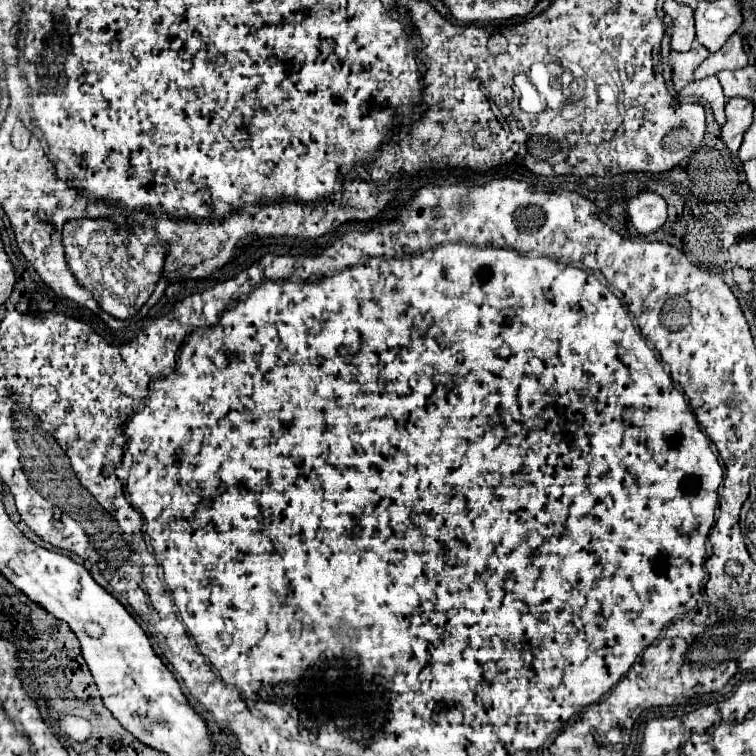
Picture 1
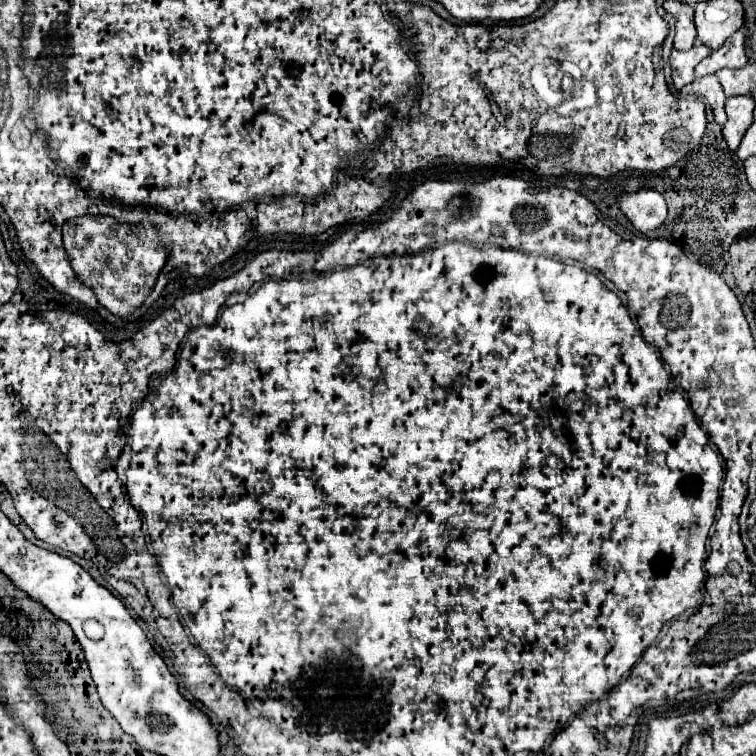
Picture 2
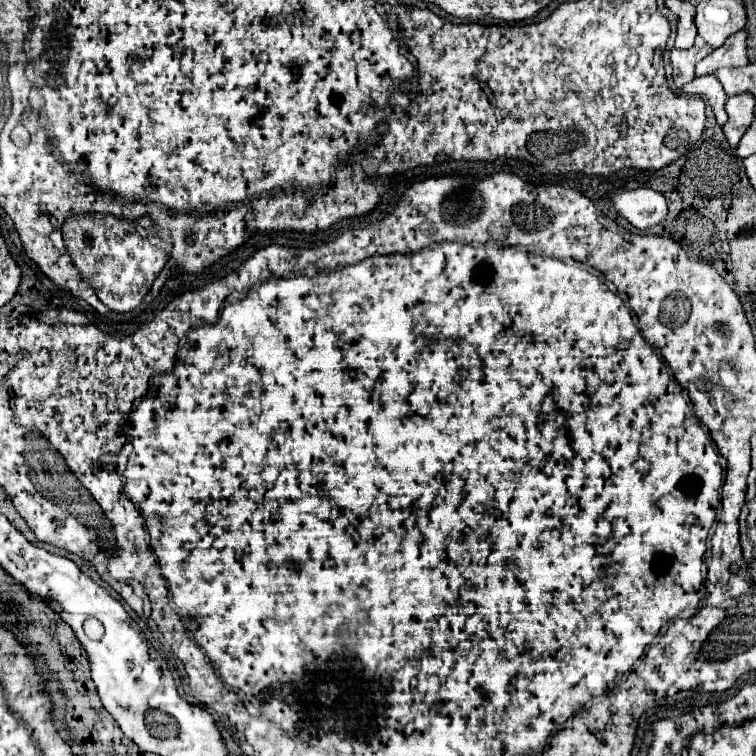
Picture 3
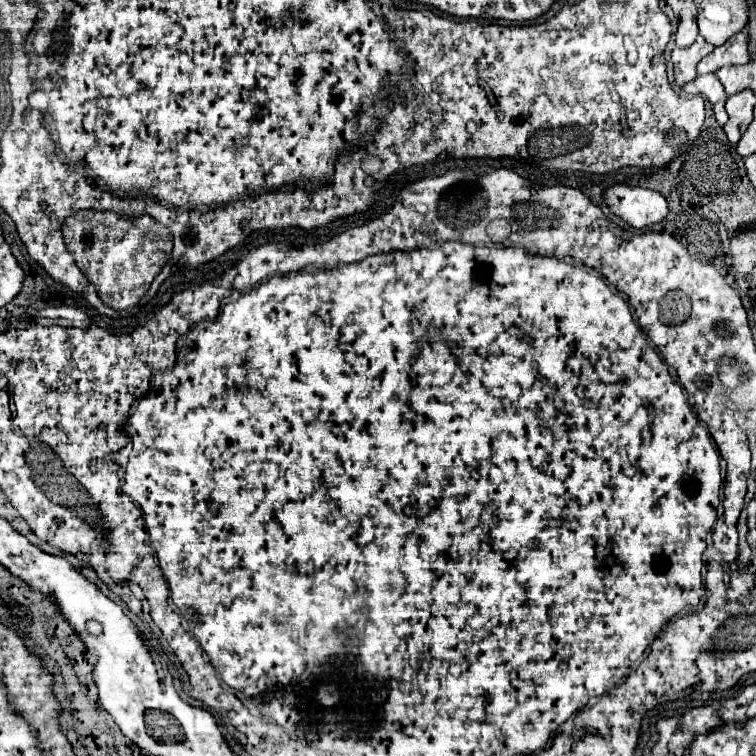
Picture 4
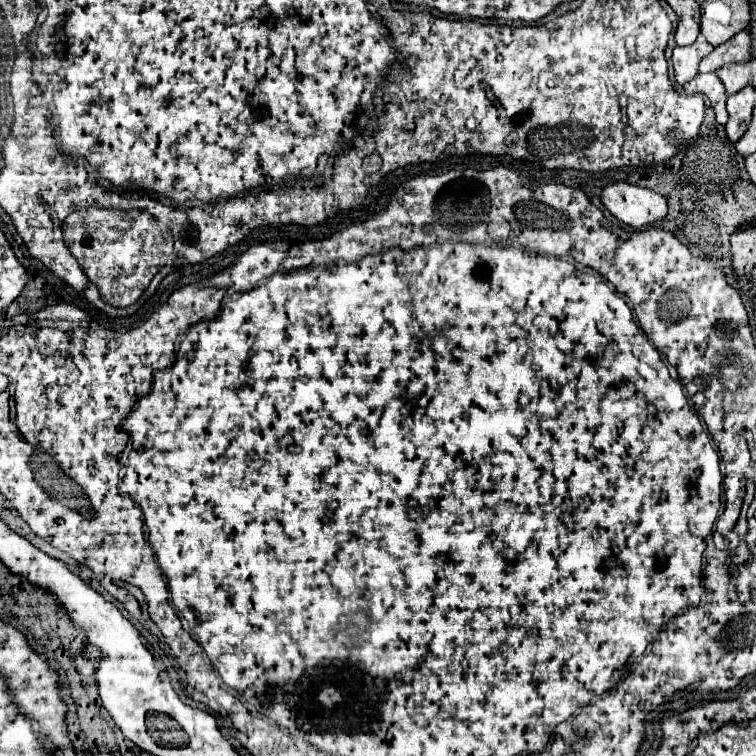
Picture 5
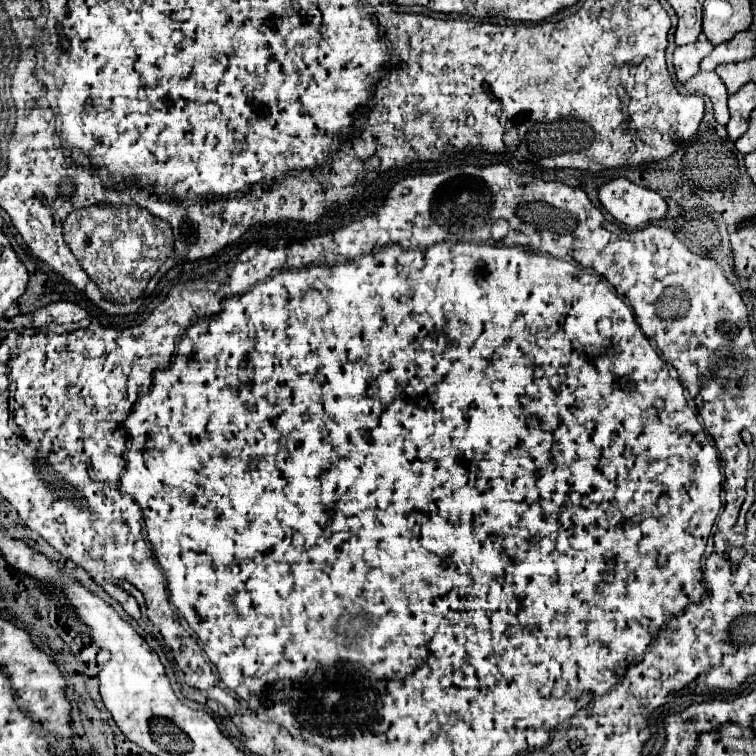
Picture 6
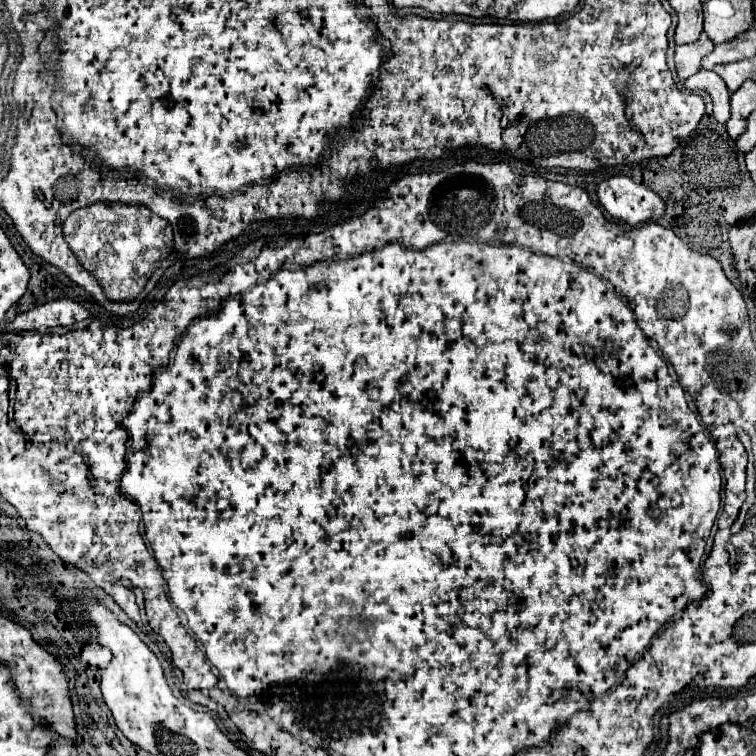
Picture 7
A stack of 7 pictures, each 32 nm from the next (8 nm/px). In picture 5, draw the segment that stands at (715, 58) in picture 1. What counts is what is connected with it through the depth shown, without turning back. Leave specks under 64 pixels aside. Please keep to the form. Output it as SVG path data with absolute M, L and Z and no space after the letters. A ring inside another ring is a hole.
M742 30L728 42L716 46L706 58L702 58L698 72L716 72L724 64L744 64L750 60L750 32Z

